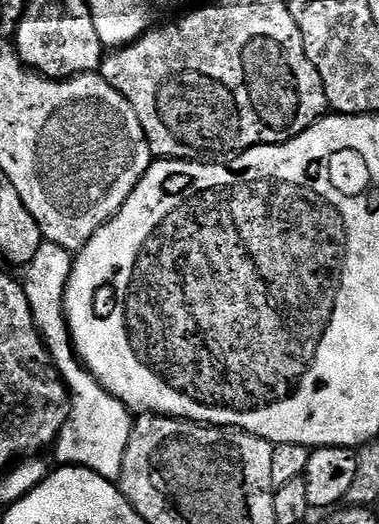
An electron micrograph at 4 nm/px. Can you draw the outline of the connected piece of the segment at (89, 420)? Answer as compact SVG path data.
M43 240L41 247L37 247L37 255L22 270L23 277L21 276L25 299L29 299L29 311L33 311L33 323L43 340L47 354L51 356L56 373L69 394L69 412L59 428L53 452L60 466L76 465L101 475L107 481L118 482L133 417L127 406L107 392L106 387L87 370L87 366L80 361L79 354L75 352L65 311L65 291L72 264L72 250Z

